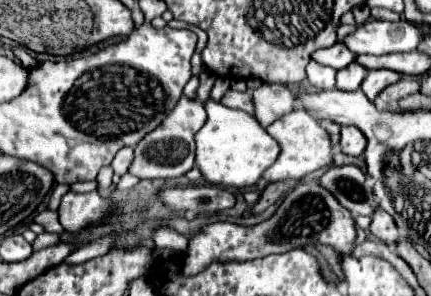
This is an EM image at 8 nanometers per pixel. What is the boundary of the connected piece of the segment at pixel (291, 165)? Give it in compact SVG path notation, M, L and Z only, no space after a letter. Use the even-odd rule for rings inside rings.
M293 110L285 116L281 116L277 122L273 122L267 132L279 142L281 146L281 154L275 160L273 166L269 166L263 174L263 178L267 182L277 182L277 180L299 180L305 174L311 174L323 166L327 166L331 162L331 142L329 142L329 134L319 126L319 122L309 116L305 110Z

